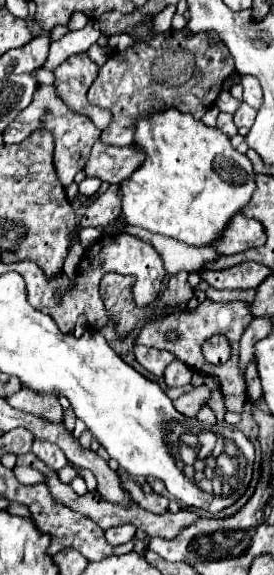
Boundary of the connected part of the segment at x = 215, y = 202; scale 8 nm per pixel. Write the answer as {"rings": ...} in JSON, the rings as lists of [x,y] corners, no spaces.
{"rings":[[[179,109],[139,119],[133,143],[147,153],[147,159],[129,181],[121,183],[123,217],[129,225],[209,247],[223,237],[229,221],[249,205],[257,189],[251,161],[231,145],[229,137]]]}

